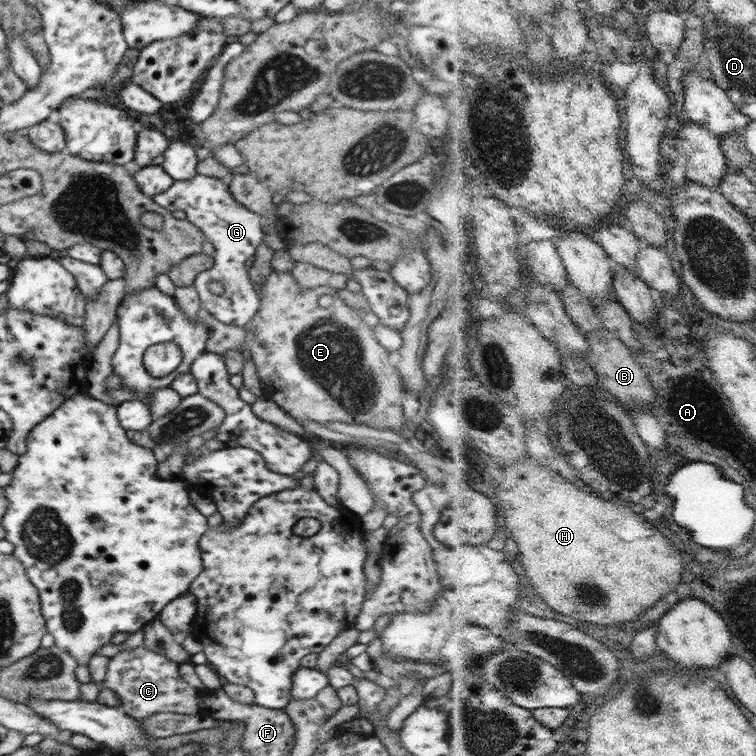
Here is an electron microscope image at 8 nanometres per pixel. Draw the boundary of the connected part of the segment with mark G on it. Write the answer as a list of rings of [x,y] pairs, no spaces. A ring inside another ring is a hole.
[[[196,174],[189,180],[174,181],[168,189],[153,197],[153,202],[167,211],[182,211],[192,223],[198,225],[216,249],[215,261],[212,268],[196,276],[193,286],[199,294],[202,308],[208,310],[218,321],[224,324],[244,326],[258,312],[260,305],[259,295],[251,282],[246,262],[260,250],[265,232],[262,216],[245,209],[236,200],[232,199],[228,191],[226,180]],[[218,281],[224,286],[224,293],[213,294],[208,283]]]

